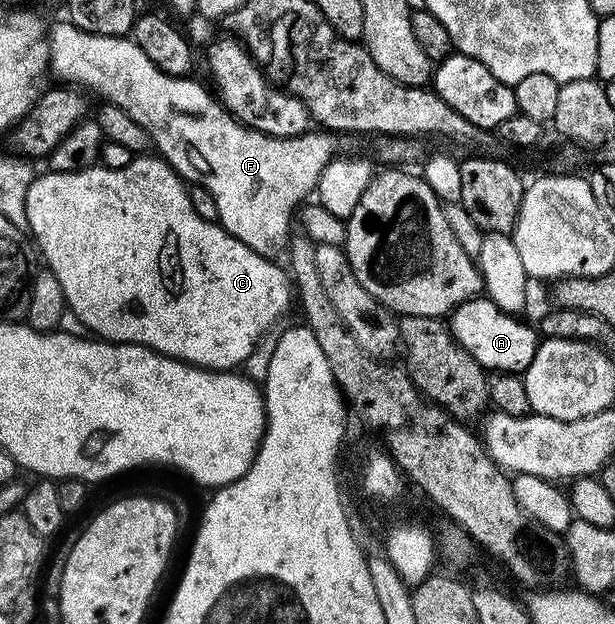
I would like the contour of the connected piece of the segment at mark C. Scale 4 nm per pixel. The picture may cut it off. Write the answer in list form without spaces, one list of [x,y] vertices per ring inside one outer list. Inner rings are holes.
[[[136,156],[136,157],[133,157],[133,160],[132,160],[132,162],[131,162],[131,163],[130,163],[130,164],[129,164],[129,166],[128,166],[128,167],[124,167],[124,168],[122,168],[122,169],[121,169],[121,170],[109,170],[109,169],[108,169],[108,167],[107,167],[107,166],[105,166],[105,165],[103,165],[103,164],[97,164],[97,165],[95,165],[95,166],[92,166],[92,167],[91,167],[91,168],[89,168],[89,170],[79,170],[79,171],[78,171],[78,172],[70,172],[70,173],[69,173],[69,174],[58,174],[58,173],[55,173],[55,172],[44,172],[44,175],[42,175],[42,173],[41,173],[41,174],[40,174],[40,175],[39,175],[39,176],[36,176],[36,177],[35,177],[35,178],[34,178],[34,179],[33,179],[33,181],[32,181],[32,183],[31,183],[31,184],[30,184],[30,186],[29,186],[29,191],[28,191],[28,192],[26,192],[26,196],[25,196],[25,223],[26,223],[26,226],[27,226],[27,229],[28,229],[28,230],[29,230],[29,231],[30,231],[30,234],[31,234],[31,237],[32,237],[32,238],[33,238],[33,239],[34,239],[34,242],[35,242],[35,245],[36,245],[36,246],[37,246],[37,247],[38,247],[38,250],[39,250],[39,253],[40,253],[40,254],[41,254],[41,255],[42,255],[42,258],[43,258],[43,254],[42,254],[42,253],[44,253],[44,258],[45,258],[45,260],[46,260],[46,261],[48,261],[48,262],[45,262],[45,263],[46,263],[46,266],[47,266],[47,269],[49,269],[49,270],[51,270],[51,272],[52,272],[52,275],[53,275],[53,276],[54,276],[54,277],[55,277],[55,278],[56,278],[56,279],[57,279],[57,280],[58,280],[58,284],[62,284],[62,292],[63,292],[63,293],[64,293],[64,300],[65,300],[65,303],[66,303],[66,306],[67,306],[67,309],[68,309],[68,310],[69,310],[69,311],[70,311],[70,314],[71,314],[71,317],[72,317],[72,314],[73,314],[73,316],[74,316],[74,317],[76,317],[76,318],[77,318],[77,320],[78,320],[78,321],[80,321],[80,322],[81,322],[81,324],[82,324],[82,325],[84,325],[84,326],[85,326],[85,328],[86,328],[86,329],[88,329],[88,330],[93,330],[93,332],[94,332],[94,333],[96,333],[96,334],[93,334],[93,335],[95,335],[95,337],[96,337],[96,338],[97,338],[97,339],[100,339],[100,340],[107,340],[107,341],[110,341],[110,342],[115,342],[115,343],[117,343],[117,342],[132,342],[132,343],[133,343],[133,344],[134,344],[134,345],[135,345],[135,346],[145,346],[145,347],[146,347],[146,348],[150,348],[150,349],[151,349],[151,350],[154,350],[154,351],[156,351],[156,353],[157,353],[157,354],[165,354],[165,356],[167,356],[167,357],[168,357],[168,358],[177,358],[177,360],[179,360],[179,362],[189,362],[189,363],[190,363],[190,364],[191,364],[191,365],[192,365],[192,366],[198,366],[198,367],[200,367],[200,369],[201,369],[201,370],[227,370],[227,371],[229,371],[229,372],[232,372],[232,371],[235,371],[235,370],[236,370],[236,369],[237,369],[237,368],[240,368],[240,367],[243,367],[243,365],[244,365],[244,361],[245,361],[245,360],[247,360],[247,357],[248,357],[248,356],[250,356],[250,354],[251,354],[251,353],[252,353],[252,352],[254,352],[254,351],[255,351],[255,348],[256,348],[256,346],[257,346],[257,345],[259,345],[259,343],[260,343],[260,342],[261,342],[261,341],[262,341],[262,339],[263,339],[263,338],[264,338],[264,337],[265,337],[265,335],[267,335],[267,334],[264,334],[264,333],[266,333],[266,332],[267,332],[267,330],[268,330],[268,329],[270,329],[270,328],[271,328],[271,326],[272,326],[272,325],[274,325],[274,324],[275,324],[275,322],[276,322],[276,321],[278,321],[278,320],[279,320],[279,318],[280,318],[280,317],[282,317],[282,316],[283,316],[283,314],[284,314],[284,313],[286,313],[286,312],[287,312],[287,310],[288,310],[288,309],[290,309],[290,308],[291,308],[291,306],[292,306],[292,309],[293,309],[293,306],[294,306],[294,283],[293,283],[293,281],[292,281],[292,279],[291,279],[291,277],[290,277],[290,275],[289,275],[289,273],[288,273],[288,271],[287,271],[287,269],[285,269],[285,267],[284,267],[284,266],[283,266],[283,265],[281,265],[281,263],[280,263],[280,266],[279,266],[279,264],[278,264],[278,263],[279,263],[279,261],[276,261],[276,260],[273,260],[273,259],[270,259],[270,258],[263,258],[263,256],[261,256],[261,254],[259,254],[259,253],[258,253],[258,252],[254,252],[254,248],[246,248],[246,244],[242,244],[242,240],[238,240],[238,239],[237,239],[237,238],[235,238],[235,237],[234,237],[234,236],[230,236],[230,235],[229,235],[229,234],[228,234],[228,233],[226,233],[226,232],[225,232],[225,230],[224,230],[224,229],[223,229],[223,228],[222,228],[222,227],[220,227],[220,226],[219,226],[219,224],[217,224],[217,223],[215,223],[215,222],[207,222],[207,221],[206,221],[206,220],[204,220],[204,219],[203,219],[203,218],[201,218],[201,217],[200,217],[200,216],[198,216],[198,214],[197,214],[197,213],[196,213],[196,212],[195,212],[195,210],[194,210],[194,208],[192,208],[192,207],[191,207],[191,200],[190,200],[190,196],[189,196],[189,195],[188,195],[188,191],[189,191],[189,187],[188,187],[188,186],[187,186],[187,185],[186,185],[186,183],[185,183],[185,181],[184,181],[184,179],[183,179],[183,178],[181,178],[181,177],[180,177],[180,175],[179,175],[179,174],[177,174],[177,173],[176,173],[176,171],[175,171],[175,170],[173,170],[173,169],[172,169],[172,167],[171,167],[171,166],[169,166],[169,165],[168,165],[168,163],[167,163],[167,162],[165,162],[165,161],[164,161],[164,159],[163,159],[163,158],[161,158],[161,157],[159,157],[159,156],[153,156],[153,158],[148,158],[148,157],[152,157],[152,156]]]

